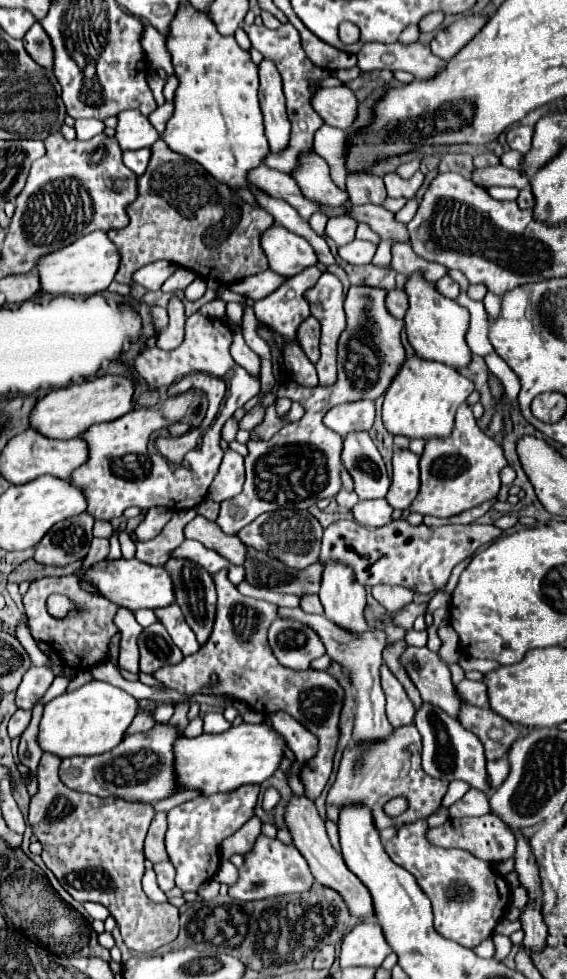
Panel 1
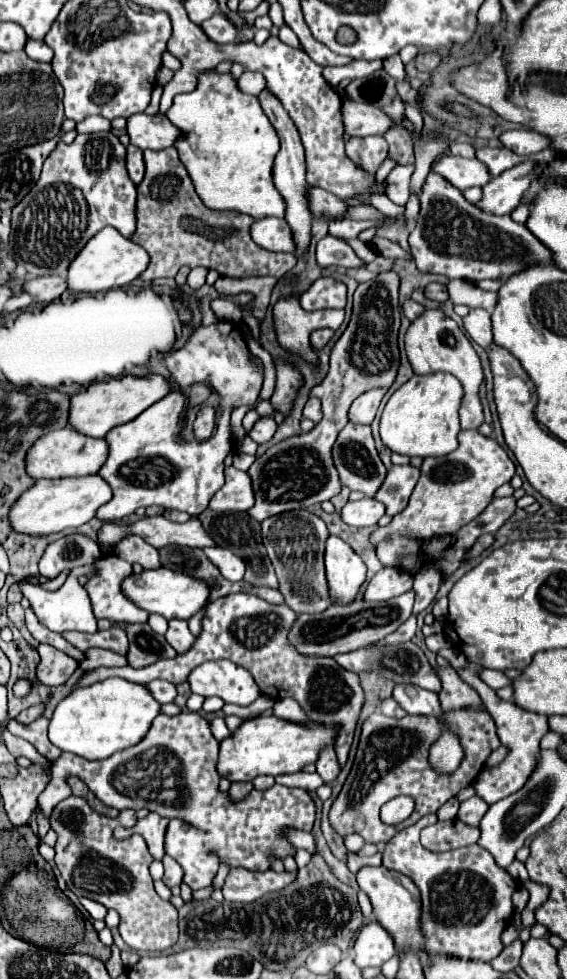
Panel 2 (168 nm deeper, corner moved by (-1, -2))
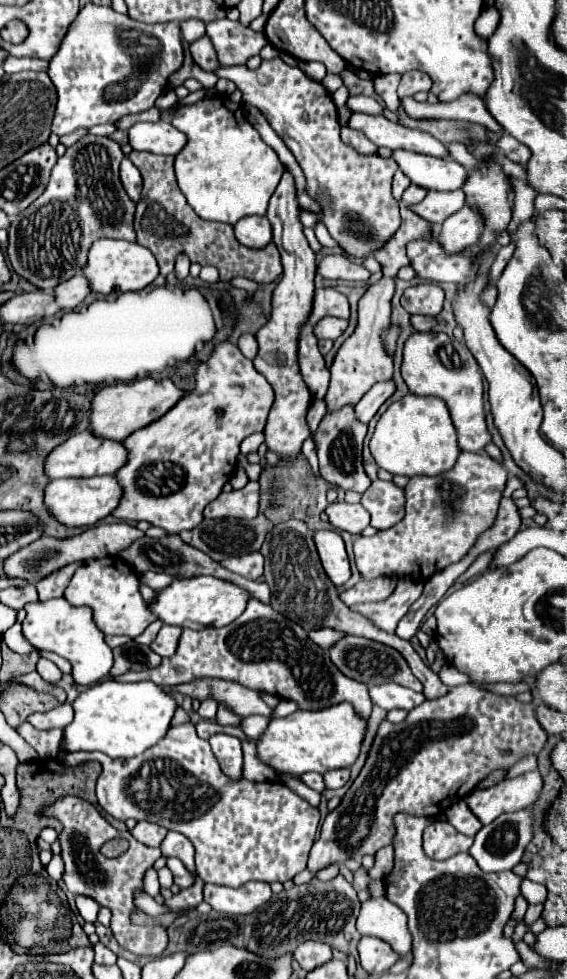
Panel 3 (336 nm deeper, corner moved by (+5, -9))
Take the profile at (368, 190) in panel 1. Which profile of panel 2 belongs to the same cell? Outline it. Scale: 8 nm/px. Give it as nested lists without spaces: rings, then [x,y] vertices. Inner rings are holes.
[[[381,136],[351,138],[345,144],[347,156],[367,174],[375,174],[381,162],[387,158],[387,142]]]

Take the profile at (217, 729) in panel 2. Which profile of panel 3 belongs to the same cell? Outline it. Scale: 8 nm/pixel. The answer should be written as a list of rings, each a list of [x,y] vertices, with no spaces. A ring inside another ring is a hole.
[[[219,733],[219,735],[211,737],[209,743],[211,743],[211,749],[213,749],[223,773],[229,775],[231,779],[241,779],[241,771],[243,771],[241,741],[233,735]]]

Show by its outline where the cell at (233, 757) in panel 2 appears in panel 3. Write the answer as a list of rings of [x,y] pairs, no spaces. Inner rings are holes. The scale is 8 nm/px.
[[[331,705],[329,709],[319,711],[295,711],[293,715],[273,719],[259,737],[257,751],[259,757],[271,765],[277,773],[293,773],[303,775],[307,771],[327,773],[331,769],[345,769],[351,767],[359,753],[361,743],[365,739],[367,731],[367,719],[361,719],[361,715],[355,713],[353,705]]]

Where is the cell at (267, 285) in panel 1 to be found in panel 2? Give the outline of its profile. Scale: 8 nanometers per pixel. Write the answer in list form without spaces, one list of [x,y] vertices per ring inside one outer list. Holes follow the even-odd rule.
[[[329,234],[317,242],[317,264],[321,268],[327,268],[327,266],[345,266],[345,268],[363,266],[363,262],[355,256],[353,248],[347,242],[341,242]]]

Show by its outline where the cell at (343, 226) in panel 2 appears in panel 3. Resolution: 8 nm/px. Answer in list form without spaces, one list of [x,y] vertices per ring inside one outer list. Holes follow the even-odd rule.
[[[271,59],[271,61],[261,61],[259,69],[255,71],[247,69],[245,65],[235,65],[235,67],[219,67],[215,73],[219,77],[231,79],[237,85],[237,89],[243,93],[243,103],[259,109],[273,127],[273,131],[293,153],[293,157],[297,159],[297,163],[305,173],[305,181],[307,181],[305,191],[311,199],[315,199],[323,207],[321,211],[323,223],[327,225],[331,237],[339,243],[343,253],[347,257],[365,259],[373,255],[377,249],[381,249],[401,225],[399,203],[391,195],[391,179],[393,173],[399,169],[399,165],[393,159],[385,159],[381,155],[361,155],[349,145],[345,145],[339,137],[337,109],[331,99],[331,93],[321,83],[307,77],[299,67],[291,67],[281,59]]]

